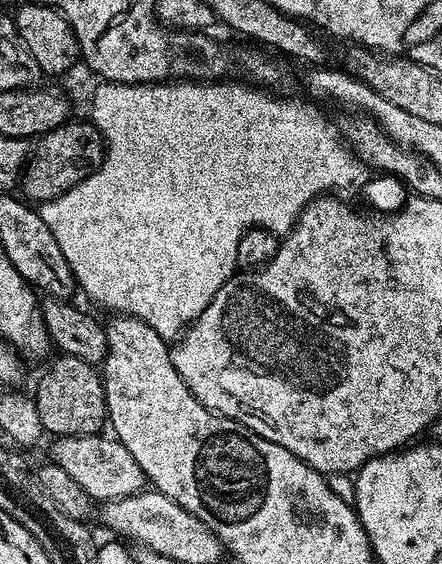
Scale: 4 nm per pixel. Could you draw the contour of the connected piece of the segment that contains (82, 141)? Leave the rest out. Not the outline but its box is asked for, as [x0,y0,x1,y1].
[21,119,105,203]

